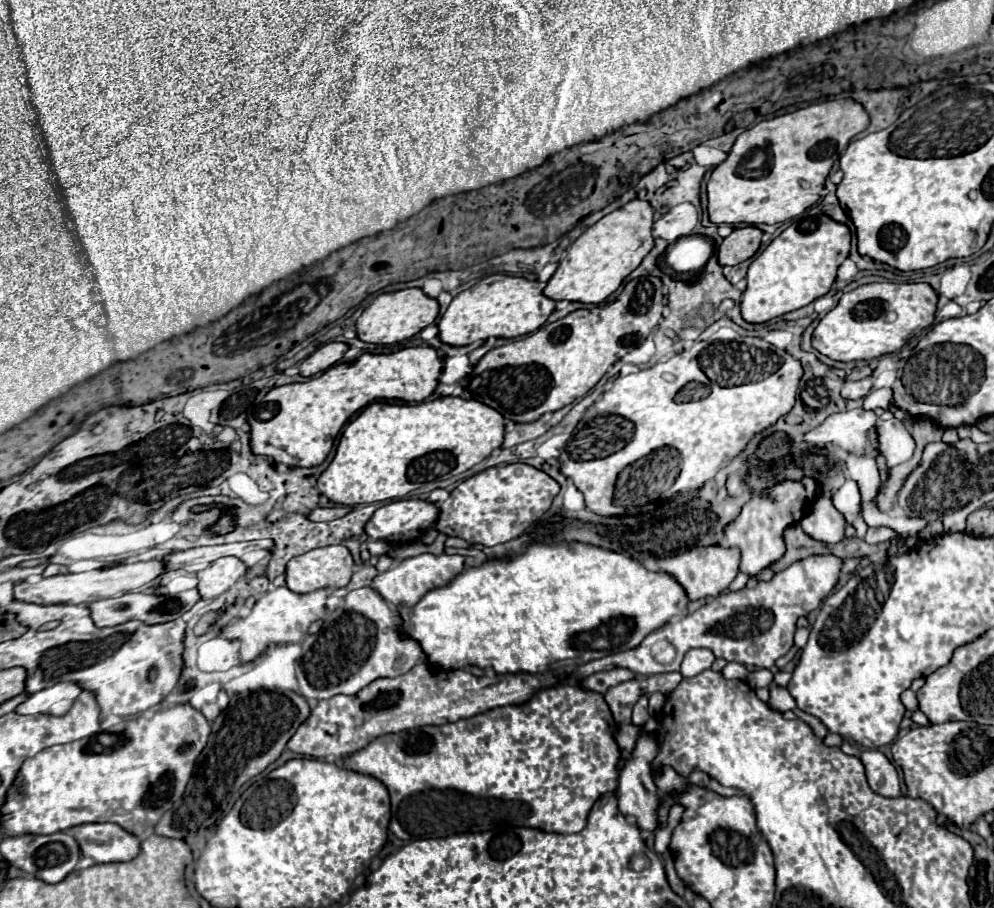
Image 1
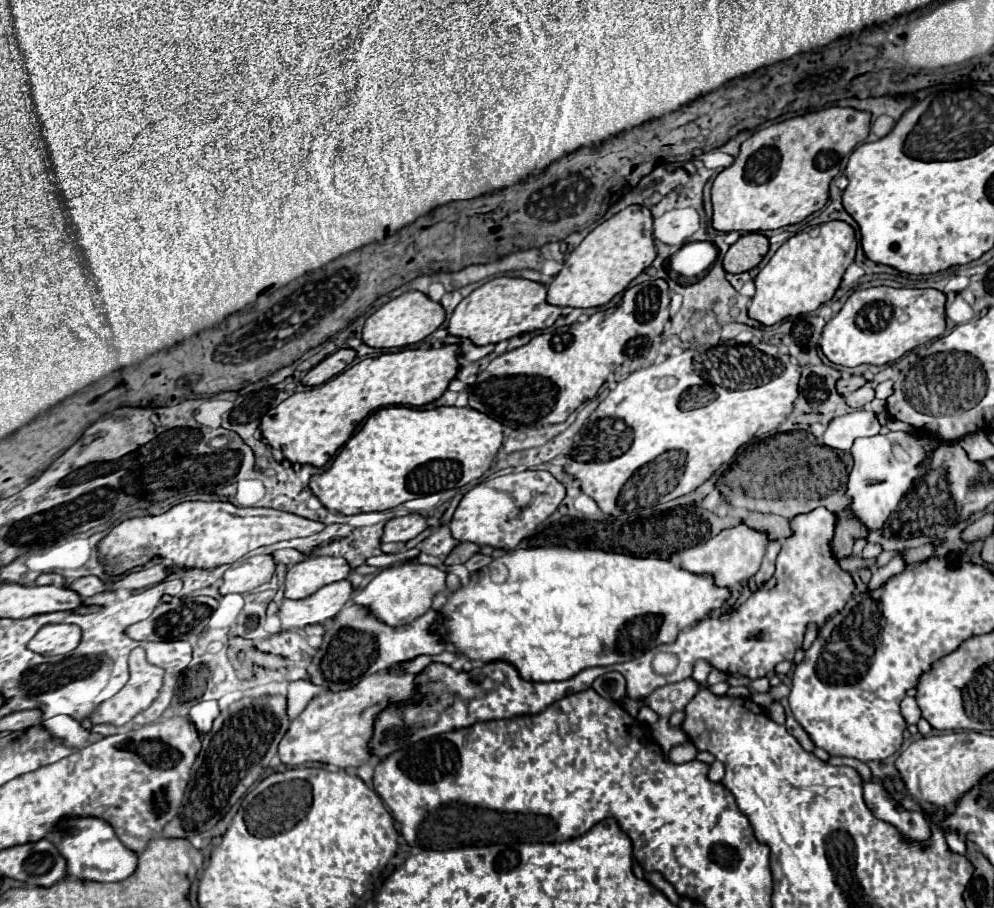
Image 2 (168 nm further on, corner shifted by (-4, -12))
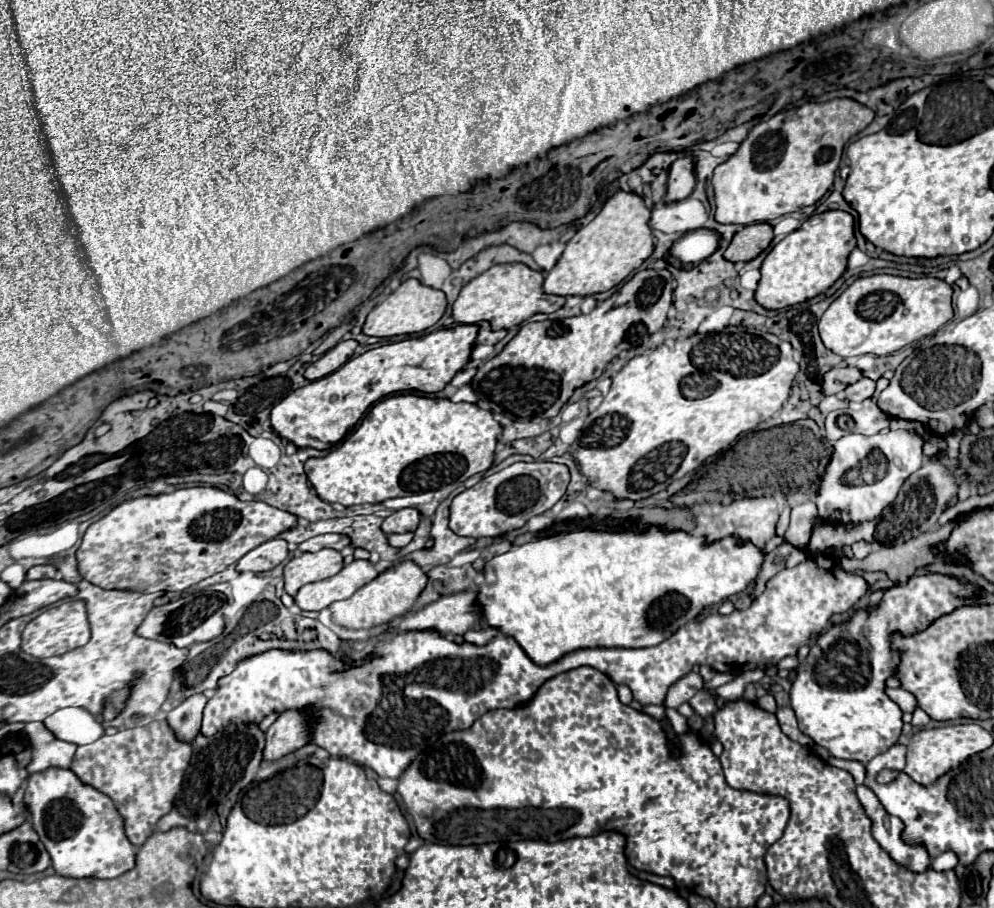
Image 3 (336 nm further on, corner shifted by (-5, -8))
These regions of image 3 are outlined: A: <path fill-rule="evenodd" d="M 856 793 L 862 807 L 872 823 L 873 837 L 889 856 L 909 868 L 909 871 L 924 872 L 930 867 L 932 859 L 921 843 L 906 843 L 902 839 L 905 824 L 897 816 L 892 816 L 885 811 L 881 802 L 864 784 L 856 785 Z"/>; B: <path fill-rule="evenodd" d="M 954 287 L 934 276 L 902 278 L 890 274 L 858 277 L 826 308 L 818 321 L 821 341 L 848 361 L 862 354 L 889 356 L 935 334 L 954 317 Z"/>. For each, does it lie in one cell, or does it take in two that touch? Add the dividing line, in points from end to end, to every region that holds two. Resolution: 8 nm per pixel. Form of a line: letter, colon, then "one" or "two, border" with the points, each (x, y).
A: one
B: one

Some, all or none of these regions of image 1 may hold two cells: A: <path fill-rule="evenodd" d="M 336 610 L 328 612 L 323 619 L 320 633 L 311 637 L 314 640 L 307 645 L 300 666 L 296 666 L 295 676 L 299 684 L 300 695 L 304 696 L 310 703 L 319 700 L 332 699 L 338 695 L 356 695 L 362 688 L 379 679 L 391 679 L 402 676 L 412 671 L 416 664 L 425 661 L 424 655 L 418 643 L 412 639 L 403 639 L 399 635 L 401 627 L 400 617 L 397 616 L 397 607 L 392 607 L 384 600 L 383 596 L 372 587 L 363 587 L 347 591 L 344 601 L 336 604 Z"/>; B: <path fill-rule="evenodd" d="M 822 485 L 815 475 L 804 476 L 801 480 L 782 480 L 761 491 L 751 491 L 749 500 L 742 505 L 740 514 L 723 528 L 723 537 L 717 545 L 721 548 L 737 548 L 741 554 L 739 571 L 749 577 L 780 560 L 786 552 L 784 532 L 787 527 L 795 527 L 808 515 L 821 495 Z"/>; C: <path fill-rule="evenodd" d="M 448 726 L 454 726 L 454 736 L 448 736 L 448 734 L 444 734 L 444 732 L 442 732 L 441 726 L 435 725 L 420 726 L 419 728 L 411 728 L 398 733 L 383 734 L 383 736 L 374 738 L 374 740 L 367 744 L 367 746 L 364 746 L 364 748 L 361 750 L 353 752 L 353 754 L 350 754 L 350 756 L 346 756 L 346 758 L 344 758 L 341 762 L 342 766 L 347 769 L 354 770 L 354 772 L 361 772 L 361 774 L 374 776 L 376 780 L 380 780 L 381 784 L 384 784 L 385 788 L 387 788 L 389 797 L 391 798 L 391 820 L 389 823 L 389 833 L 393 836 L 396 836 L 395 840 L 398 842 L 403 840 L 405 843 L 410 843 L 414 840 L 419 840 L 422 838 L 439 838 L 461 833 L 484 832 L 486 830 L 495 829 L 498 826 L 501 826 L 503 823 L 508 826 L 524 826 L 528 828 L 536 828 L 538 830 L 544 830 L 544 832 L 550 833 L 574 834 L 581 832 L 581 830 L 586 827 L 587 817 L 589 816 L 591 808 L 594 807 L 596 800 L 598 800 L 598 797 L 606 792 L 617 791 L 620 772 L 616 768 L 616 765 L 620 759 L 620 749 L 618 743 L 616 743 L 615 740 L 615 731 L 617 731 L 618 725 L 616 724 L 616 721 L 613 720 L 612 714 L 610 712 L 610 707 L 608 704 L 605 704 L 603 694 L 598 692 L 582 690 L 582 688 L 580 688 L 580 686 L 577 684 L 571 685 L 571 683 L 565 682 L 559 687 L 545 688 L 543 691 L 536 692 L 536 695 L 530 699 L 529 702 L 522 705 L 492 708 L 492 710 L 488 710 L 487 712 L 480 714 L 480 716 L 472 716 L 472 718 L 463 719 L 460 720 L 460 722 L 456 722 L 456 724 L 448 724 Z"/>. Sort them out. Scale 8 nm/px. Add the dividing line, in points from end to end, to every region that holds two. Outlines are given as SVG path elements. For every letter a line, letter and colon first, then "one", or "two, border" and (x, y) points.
A: one
B: one
C: one

